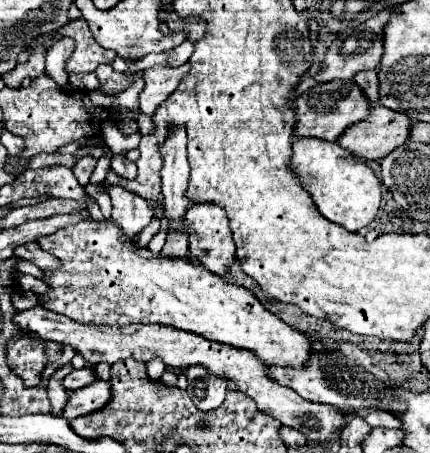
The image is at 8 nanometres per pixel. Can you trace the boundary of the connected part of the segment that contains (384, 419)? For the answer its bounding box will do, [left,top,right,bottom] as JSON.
[364,410,402,428]

